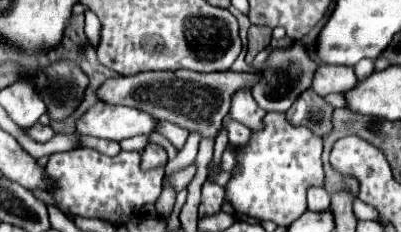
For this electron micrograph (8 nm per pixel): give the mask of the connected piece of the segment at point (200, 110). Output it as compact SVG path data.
M175 70L175 72L139 72L135 76L115 76L109 78L101 88L99 96L107 104L123 104L131 108L141 108L143 112L155 116L157 120L173 122L185 128L189 134L197 132L201 138L217 138L221 120L229 112L231 94L237 88L253 86L257 80L255 74L237 74L237 72L211 72L201 74L193 70Z

